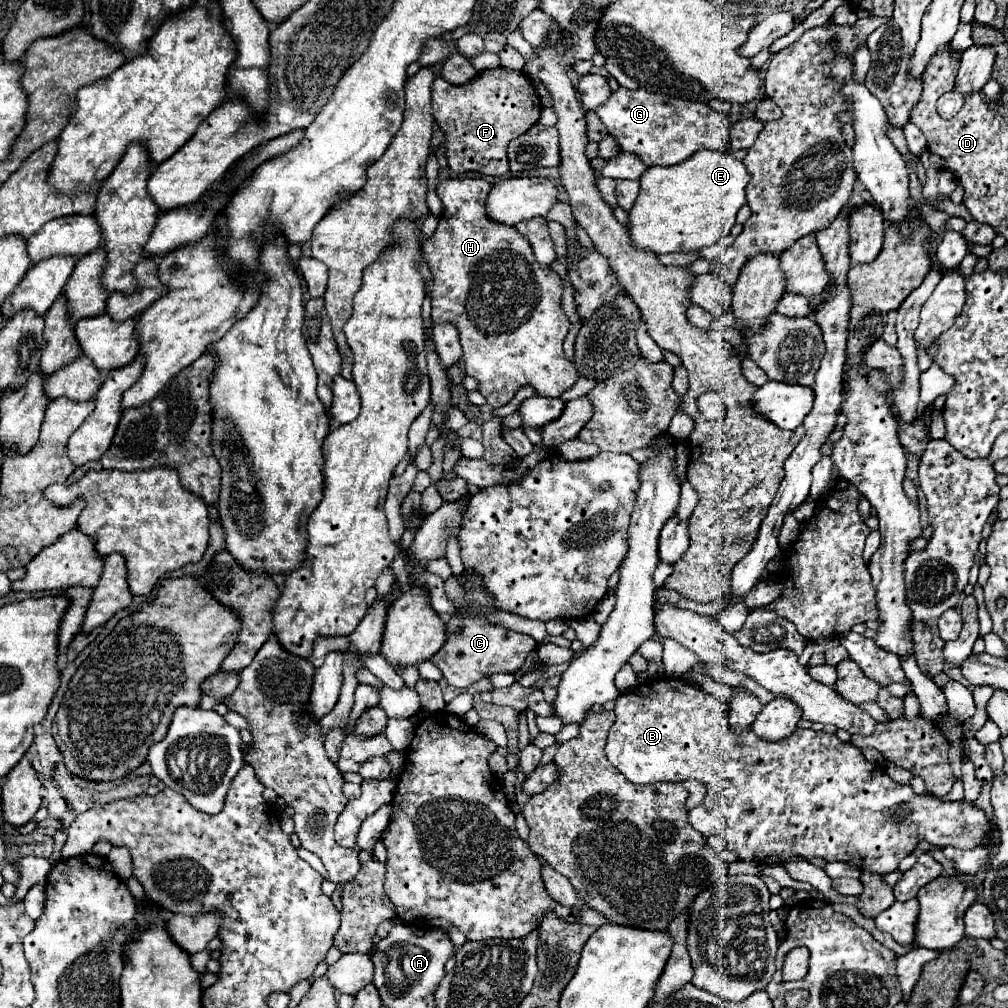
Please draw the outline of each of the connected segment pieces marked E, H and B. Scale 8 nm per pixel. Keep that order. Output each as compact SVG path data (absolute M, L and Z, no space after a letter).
M700 150L680 164L648 168L640 178L640 194L630 210L630 236L634 246L666 254L716 244L736 224L736 214L746 204L748 182L750 174L742 160L720 150Z
M482 178L442 180L436 188L444 210L434 236L424 242L422 254L432 272L432 280L424 290L432 300L432 322L454 324L464 348L466 374L478 380L478 392L492 408L506 406L522 386L532 386L536 396L562 396L578 380L572 362L562 354L562 342L570 330L570 320L562 310L564 282L558 274L546 274L534 258L534 252L524 236L518 236L514 226L490 222L484 204L492 184Z
M652 678L636 690L618 696L614 714L616 722L610 728L606 744L610 764L634 784L658 780L684 782L690 778L704 782L708 790L706 798L688 812L688 822L702 836L722 836L728 842L728 850L736 852L740 860L774 866L794 856L820 856L826 862L840 860L860 870L888 874L898 868L904 856L914 852L920 840L928 840L940 848L956 846L966 850L992 844L998 832L998 826L974 804L942 802L932 794L918 796L908 784L896 784L876 764L866 762L860 748L842 744L836 734L798 728L786 740L766 742L752 730L746 730L742 734L744 744L740 746L720 702L680 678Z

